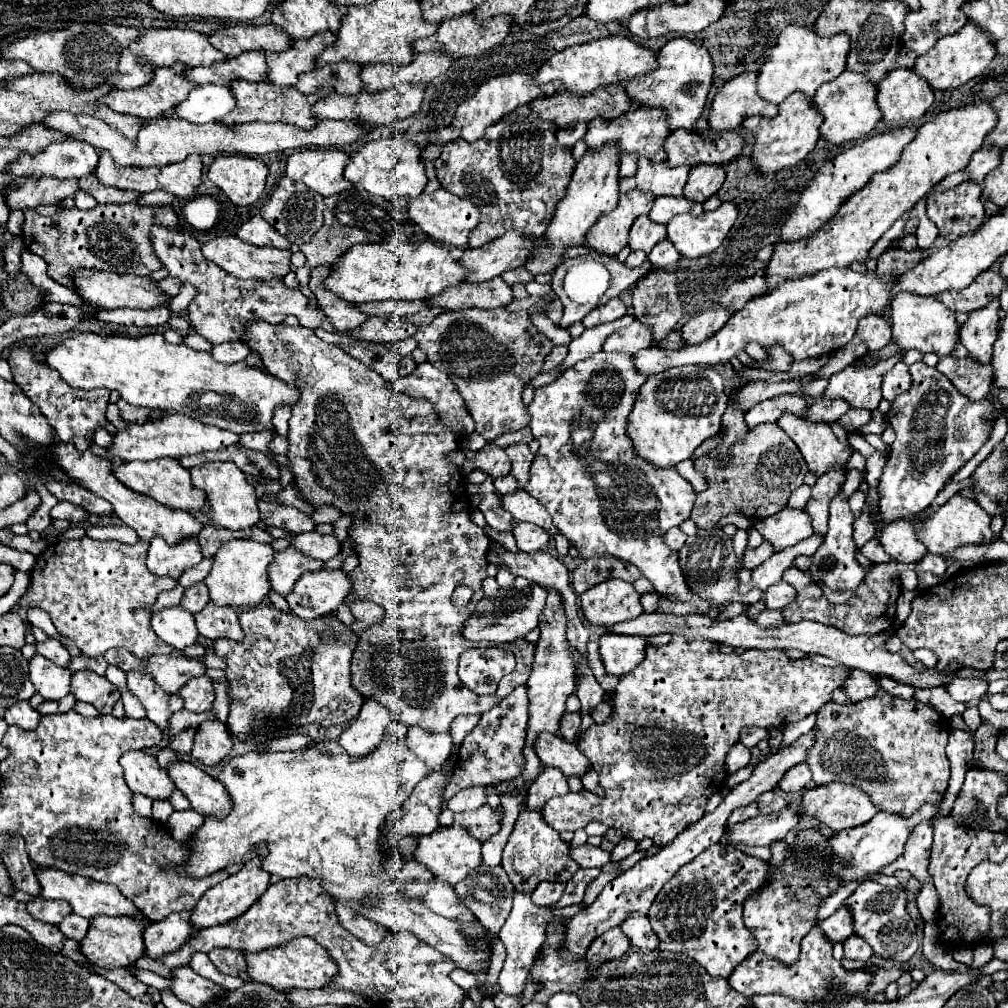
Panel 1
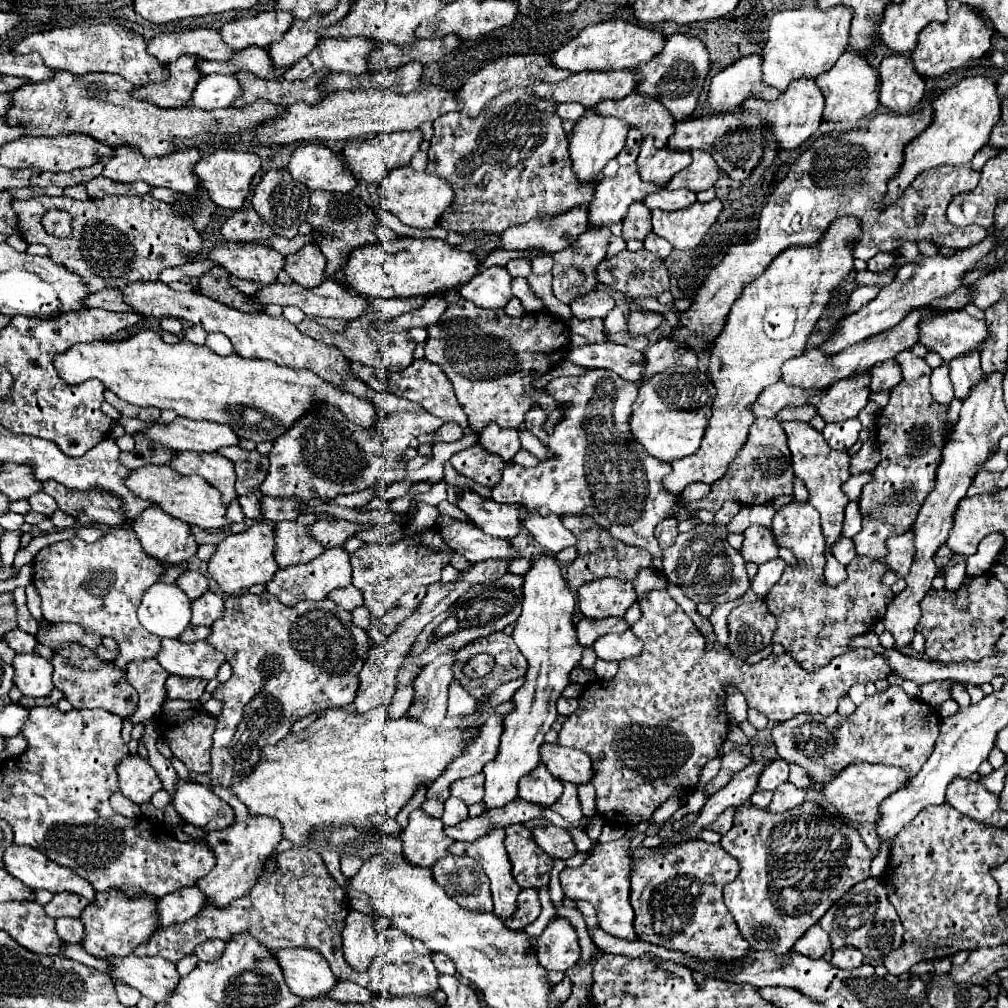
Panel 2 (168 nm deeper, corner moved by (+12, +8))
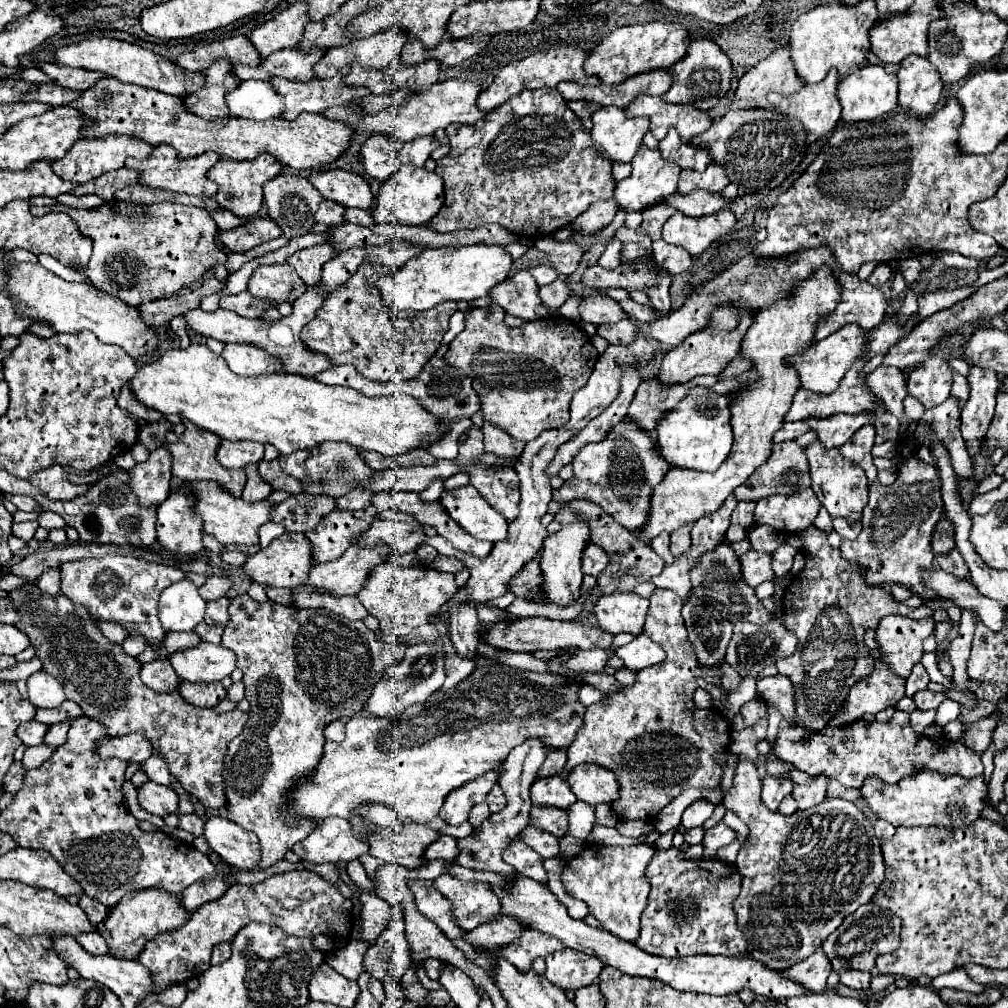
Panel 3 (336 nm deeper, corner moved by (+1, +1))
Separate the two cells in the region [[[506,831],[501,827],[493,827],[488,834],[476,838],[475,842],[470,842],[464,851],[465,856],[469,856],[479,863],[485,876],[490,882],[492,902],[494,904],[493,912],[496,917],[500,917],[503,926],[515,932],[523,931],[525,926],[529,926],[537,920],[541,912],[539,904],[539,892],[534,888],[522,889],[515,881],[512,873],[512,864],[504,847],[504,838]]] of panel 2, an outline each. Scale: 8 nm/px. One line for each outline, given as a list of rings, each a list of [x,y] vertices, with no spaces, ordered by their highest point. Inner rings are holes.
[[[493,827],[488,834],[470,842],[464,855],[473,858],[485,872],[490,882],[493,912],[496,917],[506,920],[514,917],[517,895],[522,888],[512,873],[512,864],[504,847],[505,836],[503,828]]]
[[[526,888],[520,890],[516,900],[516,910],[514,917],[508,919],[500,918],[503,926],[515,932],[523,931],[525,926],[529,926],[537,920],[541,912],[541,904],[539,904],[539,892],[534,888]]]

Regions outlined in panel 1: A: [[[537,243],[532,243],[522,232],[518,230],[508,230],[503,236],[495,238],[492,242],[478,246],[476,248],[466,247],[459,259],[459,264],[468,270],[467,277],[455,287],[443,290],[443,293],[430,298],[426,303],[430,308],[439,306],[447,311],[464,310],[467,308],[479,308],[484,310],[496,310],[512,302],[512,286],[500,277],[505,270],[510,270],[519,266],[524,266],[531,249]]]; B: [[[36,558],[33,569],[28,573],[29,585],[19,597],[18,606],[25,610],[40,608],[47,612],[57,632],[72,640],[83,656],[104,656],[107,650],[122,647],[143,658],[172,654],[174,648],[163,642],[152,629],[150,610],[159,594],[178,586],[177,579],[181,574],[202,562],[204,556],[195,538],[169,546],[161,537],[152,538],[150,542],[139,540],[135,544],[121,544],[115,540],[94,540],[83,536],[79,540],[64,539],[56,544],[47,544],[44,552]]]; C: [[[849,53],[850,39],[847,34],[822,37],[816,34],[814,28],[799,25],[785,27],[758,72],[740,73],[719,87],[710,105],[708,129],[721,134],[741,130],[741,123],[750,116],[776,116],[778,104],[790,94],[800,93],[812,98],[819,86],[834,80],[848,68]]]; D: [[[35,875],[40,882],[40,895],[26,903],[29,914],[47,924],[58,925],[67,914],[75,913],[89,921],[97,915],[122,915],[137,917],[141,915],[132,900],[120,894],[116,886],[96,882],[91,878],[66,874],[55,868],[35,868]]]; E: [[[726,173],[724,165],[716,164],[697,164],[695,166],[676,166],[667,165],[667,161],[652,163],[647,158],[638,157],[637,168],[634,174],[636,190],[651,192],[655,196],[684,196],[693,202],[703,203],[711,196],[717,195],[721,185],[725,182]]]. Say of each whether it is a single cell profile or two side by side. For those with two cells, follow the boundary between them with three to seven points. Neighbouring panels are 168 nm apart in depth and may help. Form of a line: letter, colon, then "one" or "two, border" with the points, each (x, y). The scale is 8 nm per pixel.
A: two, border (499, 276), (497, 275), (478, 282), (464, 281)
B: two, border (150, 542), (145, 556), (145, 565), (156, 575), (168, 576), (176, 580)
C: two, border (758, 72), (755, 83), (756, 92), (763, 99), (777, 105)
D: two, border (39, 895), (44, 898), (63, 899), (72, 912)
E: two, border (690, 166), (686, 180), (682, 194)

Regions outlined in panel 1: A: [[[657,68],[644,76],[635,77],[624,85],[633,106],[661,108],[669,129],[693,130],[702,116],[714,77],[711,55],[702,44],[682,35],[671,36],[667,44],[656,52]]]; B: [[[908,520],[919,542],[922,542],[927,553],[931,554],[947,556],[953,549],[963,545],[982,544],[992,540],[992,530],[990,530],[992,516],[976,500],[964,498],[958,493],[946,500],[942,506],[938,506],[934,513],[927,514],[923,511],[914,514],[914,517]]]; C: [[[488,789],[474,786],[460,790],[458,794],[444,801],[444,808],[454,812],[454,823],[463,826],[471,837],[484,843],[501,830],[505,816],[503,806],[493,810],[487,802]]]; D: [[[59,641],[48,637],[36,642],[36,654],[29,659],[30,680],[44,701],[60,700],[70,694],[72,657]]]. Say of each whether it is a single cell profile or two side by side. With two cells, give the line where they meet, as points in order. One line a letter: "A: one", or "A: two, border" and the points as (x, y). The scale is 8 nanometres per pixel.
A: one
B: one
C: two, border (485, 803), (476, 809), (460, 811), (454, 814)
D: two, border (36, 654), (40, 653), (57, 665), (68, 668)

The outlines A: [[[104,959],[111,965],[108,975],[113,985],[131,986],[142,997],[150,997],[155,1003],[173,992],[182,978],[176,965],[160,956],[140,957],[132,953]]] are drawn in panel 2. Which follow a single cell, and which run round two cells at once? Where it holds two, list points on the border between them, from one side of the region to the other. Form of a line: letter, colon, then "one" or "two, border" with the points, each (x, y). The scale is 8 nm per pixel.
A: one

